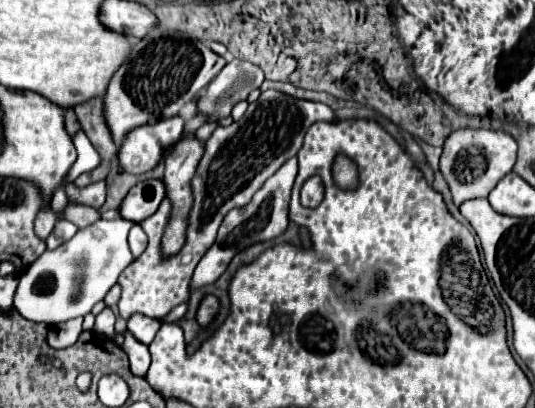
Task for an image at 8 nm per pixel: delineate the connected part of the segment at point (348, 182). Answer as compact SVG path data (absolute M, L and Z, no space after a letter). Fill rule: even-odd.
M338 154L332 168L334 184L342 190L356 190L358 186L358 166L344 154Z

